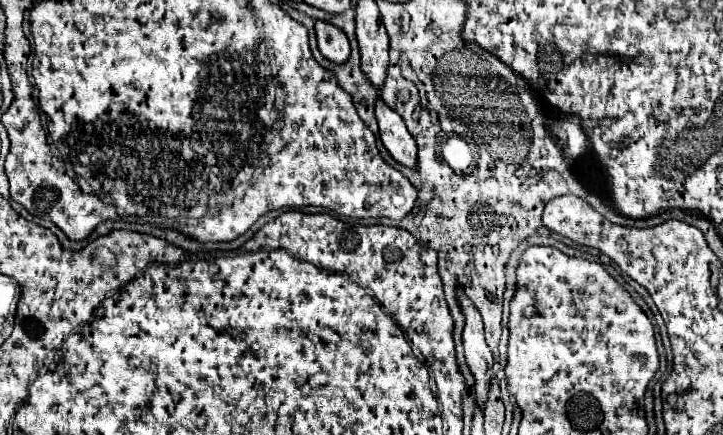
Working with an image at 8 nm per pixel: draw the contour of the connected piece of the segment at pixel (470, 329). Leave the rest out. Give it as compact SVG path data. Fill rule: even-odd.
M457 285L455 289L459 307L465 315L465 327L463 327L463 347L465 347L465 357L467 365L475 377L475 399L483 407L489 391L489 381L495 375L493 373L493 355L491 349L485 343L483 337L483 321L481 313L475 309L475 305L469 301L465 295L463 287Z

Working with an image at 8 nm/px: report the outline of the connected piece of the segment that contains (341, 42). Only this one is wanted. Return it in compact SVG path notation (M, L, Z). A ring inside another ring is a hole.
M317 21L315 23L317 31L317 41L319 41L319 51L333 63L343 63L349 59L349 39L345 37L345 31L327 23L327 21Z

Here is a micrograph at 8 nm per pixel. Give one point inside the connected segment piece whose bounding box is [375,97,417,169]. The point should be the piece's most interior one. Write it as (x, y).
(397, 140)

